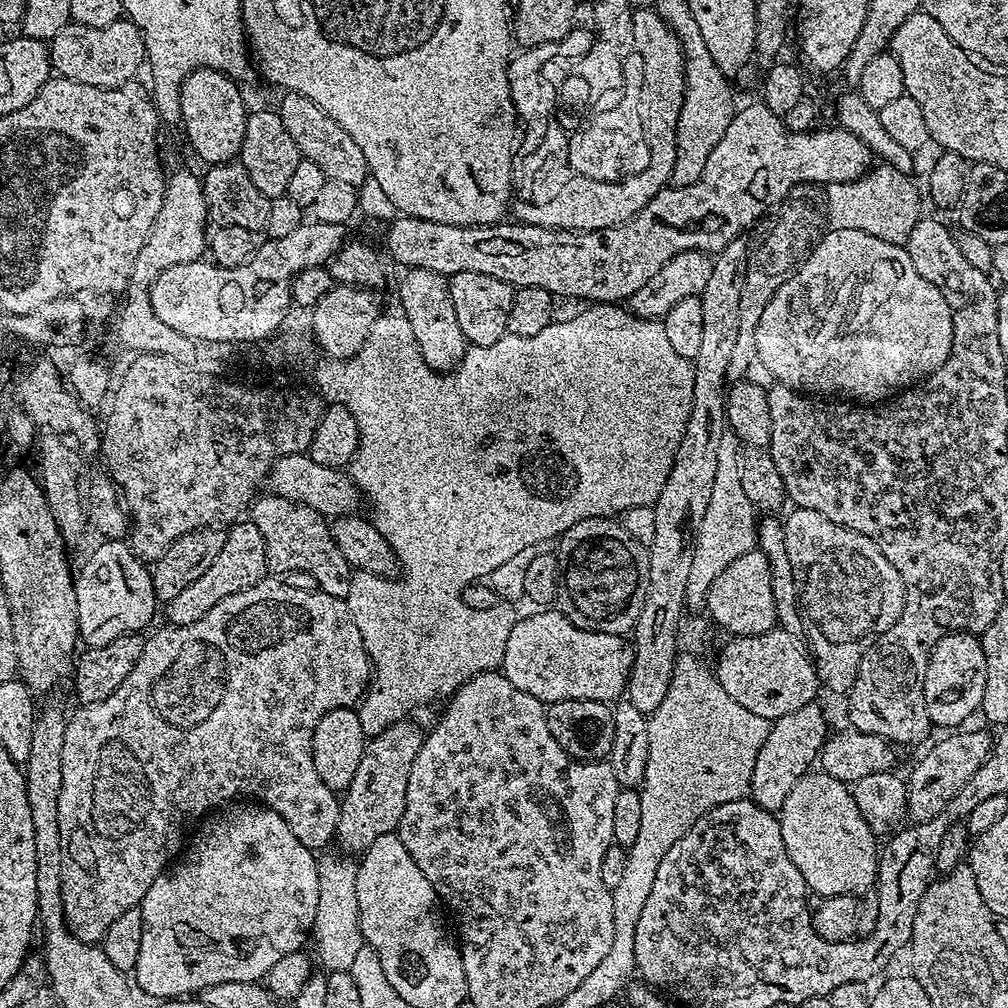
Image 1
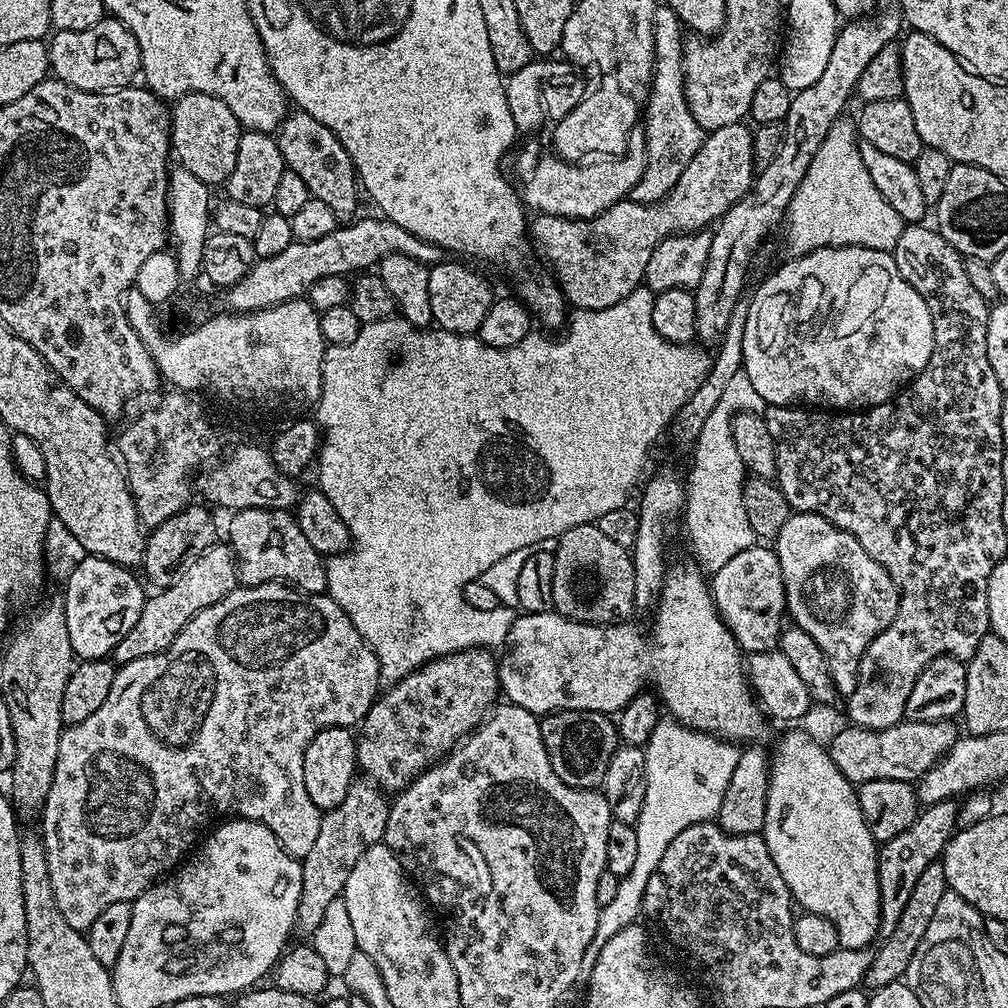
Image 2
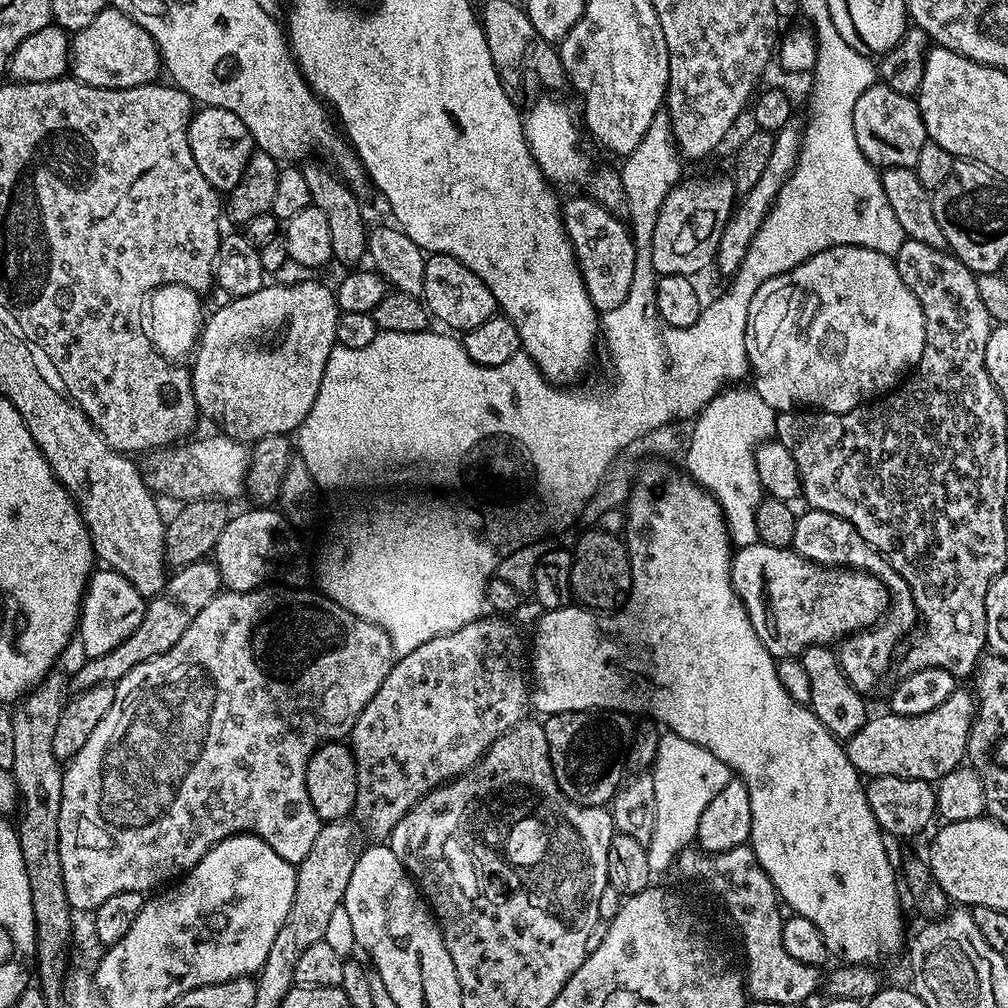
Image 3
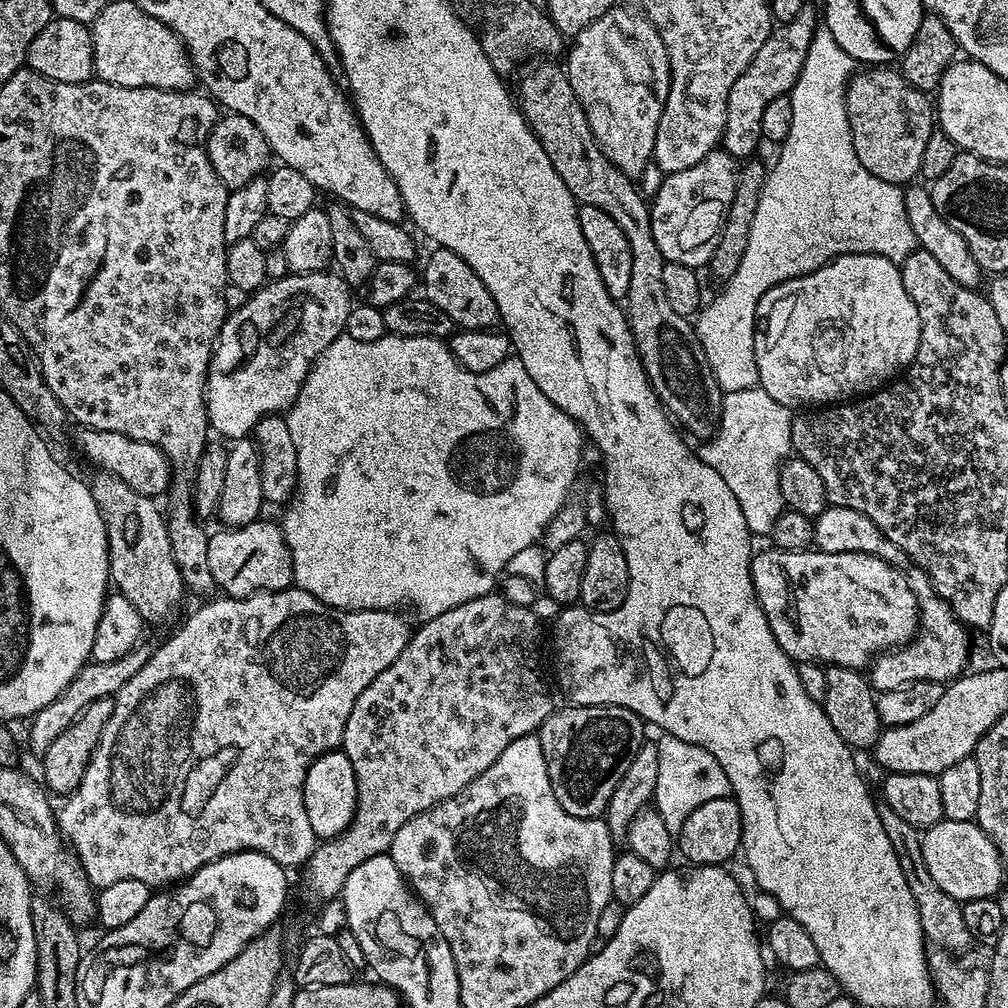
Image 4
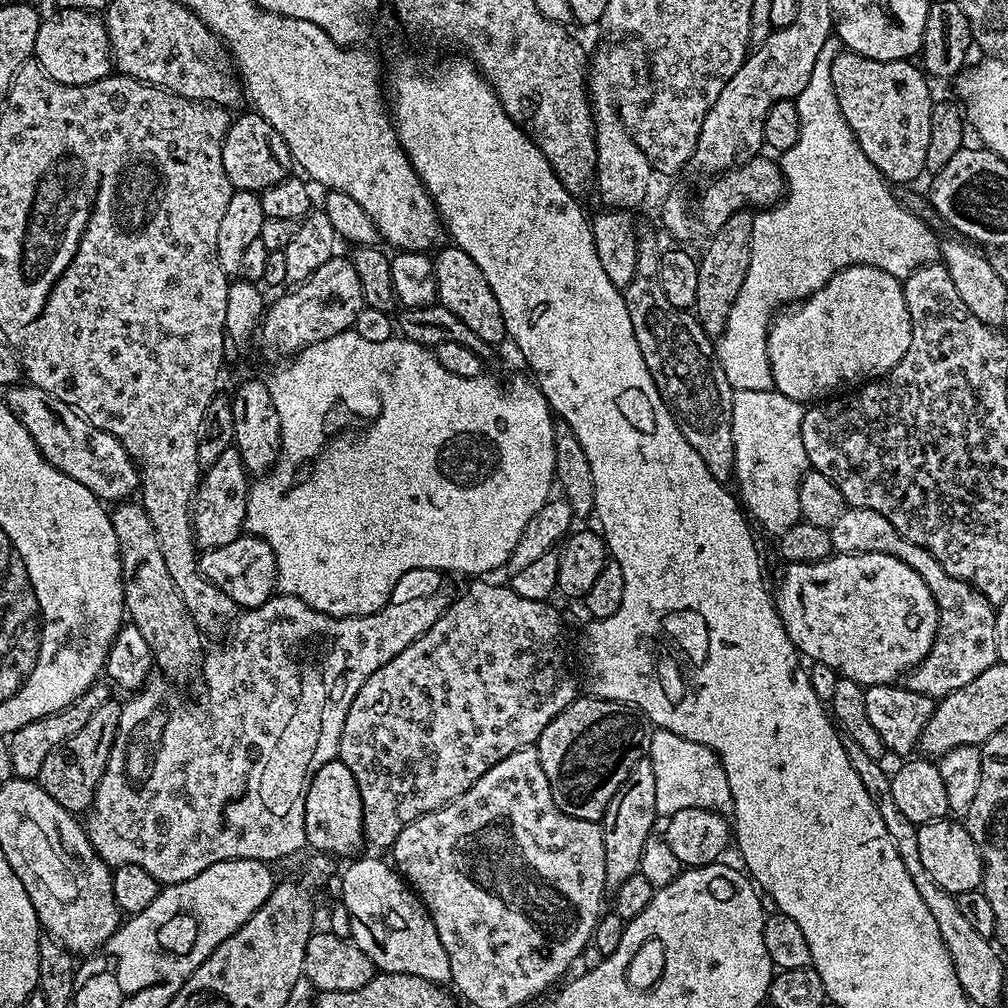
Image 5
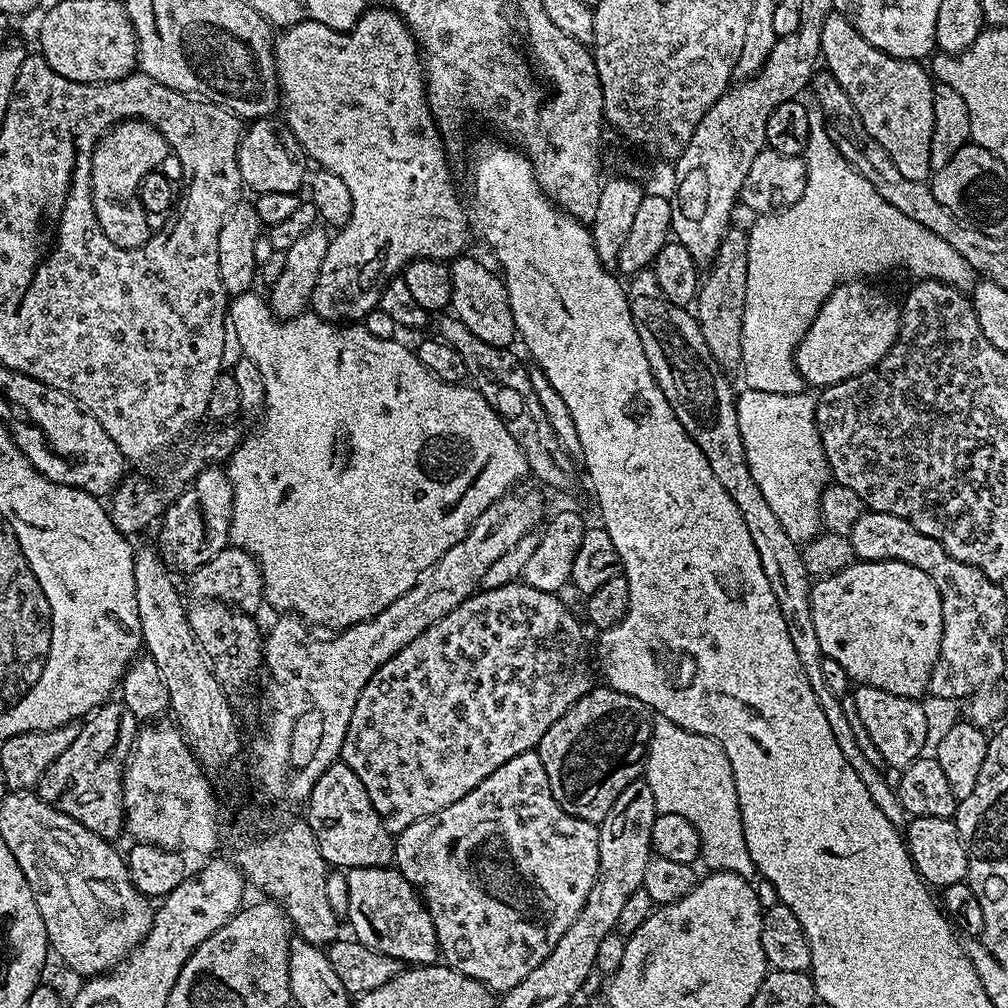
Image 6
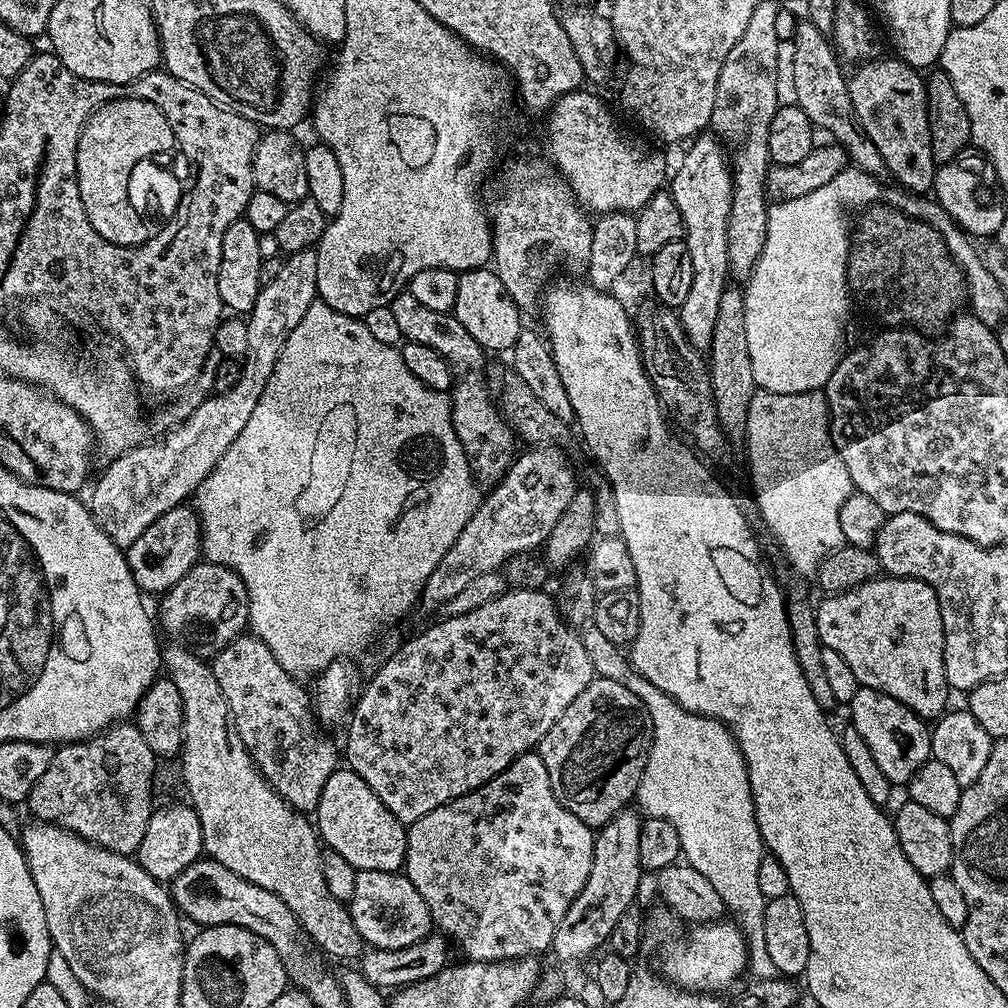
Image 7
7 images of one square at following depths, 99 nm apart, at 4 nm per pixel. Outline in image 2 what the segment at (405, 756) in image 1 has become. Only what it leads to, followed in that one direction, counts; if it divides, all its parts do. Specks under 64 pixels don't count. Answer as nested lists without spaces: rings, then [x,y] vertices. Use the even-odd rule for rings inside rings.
[[[366,780],[353,781],[350,790],[338,806],[327,809],[319,824],[317,840],[308,854],[302,857],[302,893],[299,894],[295,931],[311,938],[318,930],[330,903],[339,899],[354,865],[371,845],[384,839],[386,822],[391,808],[387,795]]]

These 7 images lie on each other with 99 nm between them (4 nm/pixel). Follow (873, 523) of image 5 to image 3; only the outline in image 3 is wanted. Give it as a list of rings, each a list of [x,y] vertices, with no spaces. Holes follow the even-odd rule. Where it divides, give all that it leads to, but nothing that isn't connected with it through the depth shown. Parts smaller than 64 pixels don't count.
[[[817,508],[804,510],[804,513],[801,511],[797,515],[792,548],[810,562],[830,568],[855,568],[858,572],[868,572],[887,586],[890,603],[884,619],[859,634],[839,641],[838,644],[840,665],[846,678],[854,686],[854,690],[871,694],[876,688],[876,683],[887,674],[900,639],[915,624],[917,627],[918,613],[911,586],[906,582],[906,578],[902,578],[902,574],[898,574],[898,570],[894,570],[894,566],[890,566],[890,562],[878,549],[870,546],[870,542],[866,542],[862,534],[858,534],[858,530],[850,526],[850,522],[846,522],[846,518],[838,518]]]

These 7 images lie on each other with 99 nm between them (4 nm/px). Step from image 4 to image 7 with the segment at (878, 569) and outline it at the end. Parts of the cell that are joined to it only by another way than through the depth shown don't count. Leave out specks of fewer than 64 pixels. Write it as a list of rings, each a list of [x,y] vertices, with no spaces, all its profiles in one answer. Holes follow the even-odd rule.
[[[881,574],[875,580],[868,580],[845,592],[825,595],[823,599],[821,604],[815,605],[818,638],[824,647],[842,654],[850,670],[854,670],[854,678],[858,678],[861,688],[878,690],[925,718],[939,717],[949,707],[940,599],[930,585],[909,576]]]

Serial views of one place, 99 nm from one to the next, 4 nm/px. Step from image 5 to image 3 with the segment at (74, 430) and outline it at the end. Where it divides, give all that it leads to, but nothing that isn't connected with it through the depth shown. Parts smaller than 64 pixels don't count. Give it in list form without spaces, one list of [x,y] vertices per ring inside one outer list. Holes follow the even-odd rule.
[[[223,434],[191,440],[183,446],[148,450],[141,455],[144,457],[139,457],[140,477],[146,482],[148,491],[157,497],[169,496],[179,502],[215,499],[232,502],[235,496],[243,497],[248,478],[249,445]]]

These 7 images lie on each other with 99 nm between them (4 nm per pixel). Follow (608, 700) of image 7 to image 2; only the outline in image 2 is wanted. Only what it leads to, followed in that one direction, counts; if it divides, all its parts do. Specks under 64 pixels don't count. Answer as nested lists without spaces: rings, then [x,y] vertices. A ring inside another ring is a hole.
[[[578,710],[549,712],[540,720],[540,729],[546,754],[550,754],[550,766],[554,766],[554,774],[566,786],[596,790],[603,785],[610,760],[622,744],[617,721],[611,715]]]

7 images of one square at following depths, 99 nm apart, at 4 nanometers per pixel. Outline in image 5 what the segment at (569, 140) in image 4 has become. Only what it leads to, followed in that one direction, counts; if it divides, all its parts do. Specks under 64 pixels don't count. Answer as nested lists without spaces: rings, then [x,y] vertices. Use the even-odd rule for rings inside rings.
[[[641,223],[637,227],[636,273],[628,287],[623,289],[630,322],[634,322],[634,338],[638,338],[638,350],[642,350],[642,358],[646,358],[646,370],[650,370],[650,378],[654,378],[654,386],[675,416],[686,442],[698,450],[716,481],[727,485],[736,471],[732,429],[734,389],[716,356],[713,337],[704,333],[700,321],[691,311],[675,308],[666,302],[658,282],[662,245],[655,236],[650,225]]]

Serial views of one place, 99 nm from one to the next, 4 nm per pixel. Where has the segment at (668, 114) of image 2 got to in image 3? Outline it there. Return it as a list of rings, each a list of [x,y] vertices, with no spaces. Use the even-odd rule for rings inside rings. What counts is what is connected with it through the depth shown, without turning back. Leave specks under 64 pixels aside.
[[[661,110],[650,124],[642,142],[628,156],[623,157],[618,171],[622,178],[622,188],[626,194],[626,209],[630,223],[630,231],[636,242],[637,257],[644,258],[652,251],[652,235],[654,226],[658,226],[658,210],[662,210],[662,202],[666,202],[666,194],[681,183],[680,163],[682,157],[672,137],[672,121],[667,111]]]

